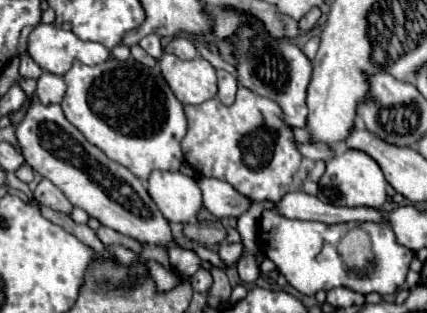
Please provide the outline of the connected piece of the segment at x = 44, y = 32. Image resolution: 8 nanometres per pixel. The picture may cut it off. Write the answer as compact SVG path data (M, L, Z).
M41 23L29 35L29 55L43 71L65 75L73 61L85 65L103 63L109 49L95 41L81 41L73 31Z

